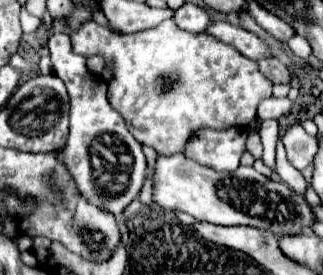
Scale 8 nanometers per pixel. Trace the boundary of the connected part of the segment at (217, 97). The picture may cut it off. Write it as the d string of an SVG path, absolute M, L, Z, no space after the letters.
M164 20L160 26L134 32L134 34L114 34L96 22L86 22L80 30L70 32L72 48L78 54L92 56L102 54L106 64L112 66L114 78L108 84L110 104L124 116L132 136L152 146L160 154L178 154L186 146L186 140L200 126L228 128L228 126L248 126L256 116L258 102L272 94L272 82L260 74L258 64L242 56L234 46L214 40L210 34L192 34L174 24L174 20Z

